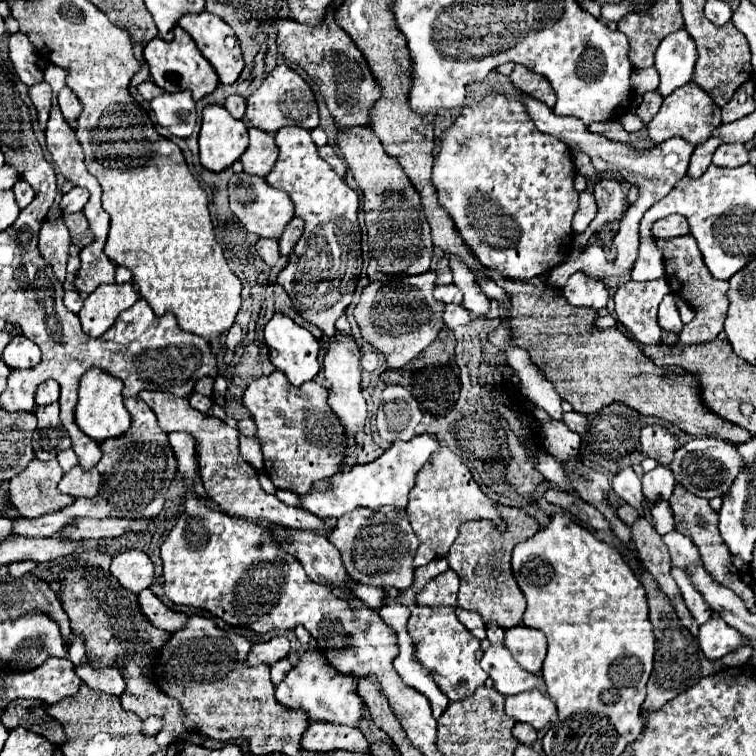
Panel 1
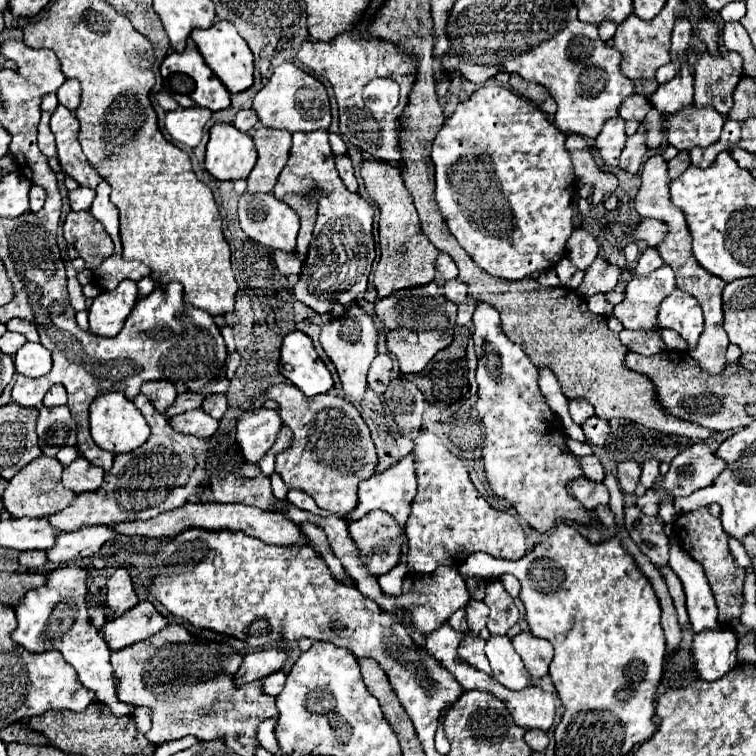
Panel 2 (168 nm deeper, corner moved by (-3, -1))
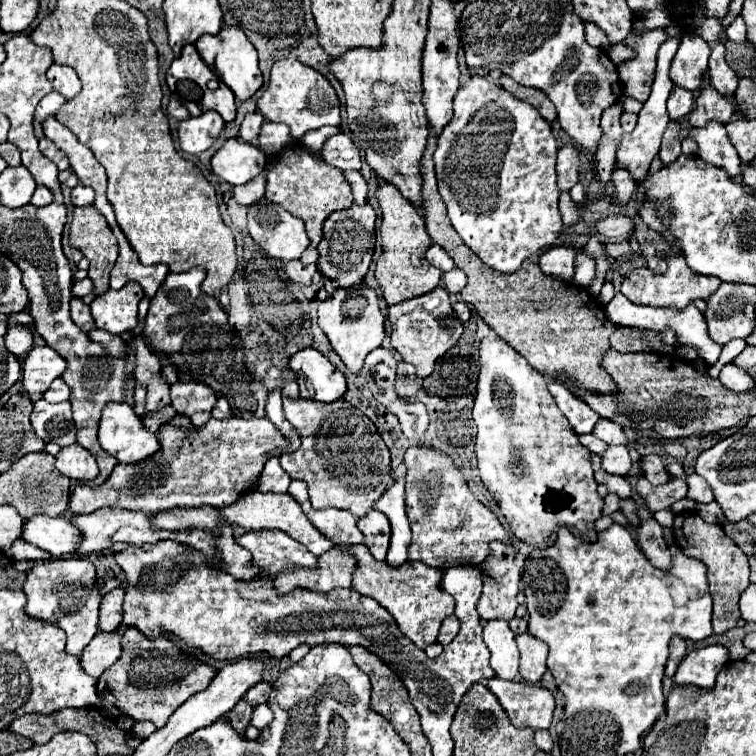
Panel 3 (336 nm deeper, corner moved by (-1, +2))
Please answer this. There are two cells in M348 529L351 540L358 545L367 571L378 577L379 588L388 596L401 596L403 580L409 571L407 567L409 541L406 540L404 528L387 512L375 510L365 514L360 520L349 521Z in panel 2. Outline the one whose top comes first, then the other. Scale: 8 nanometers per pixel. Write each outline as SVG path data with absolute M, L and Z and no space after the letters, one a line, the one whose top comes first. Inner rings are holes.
M375 510L360 520L349 521L348 529L371 575L381 576L398 565L406 537L393 516Z
M406 540L404 547L402 547L401 560L398 562L398 565L381 576L378 576L379 588L388 596L397 597L402 595L403 580L409 571L407 567L408 552L409 541Z

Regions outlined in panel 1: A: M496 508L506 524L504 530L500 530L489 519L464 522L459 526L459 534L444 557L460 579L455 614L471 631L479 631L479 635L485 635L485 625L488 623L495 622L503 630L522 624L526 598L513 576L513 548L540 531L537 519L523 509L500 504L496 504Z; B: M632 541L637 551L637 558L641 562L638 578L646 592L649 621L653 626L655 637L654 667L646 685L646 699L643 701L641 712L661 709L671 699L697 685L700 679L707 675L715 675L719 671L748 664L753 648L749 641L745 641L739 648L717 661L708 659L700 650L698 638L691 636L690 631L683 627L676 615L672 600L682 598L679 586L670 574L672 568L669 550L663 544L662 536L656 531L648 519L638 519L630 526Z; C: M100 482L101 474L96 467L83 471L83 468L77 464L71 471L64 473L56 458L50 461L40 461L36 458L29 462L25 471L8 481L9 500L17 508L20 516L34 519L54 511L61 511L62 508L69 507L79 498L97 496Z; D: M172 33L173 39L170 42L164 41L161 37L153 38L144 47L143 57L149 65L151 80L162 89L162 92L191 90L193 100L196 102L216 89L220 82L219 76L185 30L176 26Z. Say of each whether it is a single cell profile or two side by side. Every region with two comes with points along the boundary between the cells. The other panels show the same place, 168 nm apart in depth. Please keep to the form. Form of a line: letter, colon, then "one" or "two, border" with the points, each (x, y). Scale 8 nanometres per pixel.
A: two, border (457, 606), (476, 612), (486, 623)
B: two, border (641, 567), (655, 579), (660, 588), (672, 599)
C: two, border (64, 473), (57, 487), (75, 500)
D: one

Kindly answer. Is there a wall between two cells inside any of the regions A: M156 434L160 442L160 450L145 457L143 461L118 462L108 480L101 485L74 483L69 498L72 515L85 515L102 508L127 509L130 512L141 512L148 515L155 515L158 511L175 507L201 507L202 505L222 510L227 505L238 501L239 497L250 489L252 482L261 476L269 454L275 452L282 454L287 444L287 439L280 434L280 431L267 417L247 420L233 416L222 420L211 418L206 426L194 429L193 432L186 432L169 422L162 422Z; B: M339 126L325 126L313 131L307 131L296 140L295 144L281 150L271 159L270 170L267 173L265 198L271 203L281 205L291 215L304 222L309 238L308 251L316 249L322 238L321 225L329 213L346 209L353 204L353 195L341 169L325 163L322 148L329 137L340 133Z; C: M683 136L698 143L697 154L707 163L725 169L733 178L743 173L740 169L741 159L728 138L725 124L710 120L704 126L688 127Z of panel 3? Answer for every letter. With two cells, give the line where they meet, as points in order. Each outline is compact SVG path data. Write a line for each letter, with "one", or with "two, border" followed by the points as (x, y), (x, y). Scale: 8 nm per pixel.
A: one
B: two, border (296, 142), (305, 152), (309, 152), (318, 161), (324, 162)
C: one

